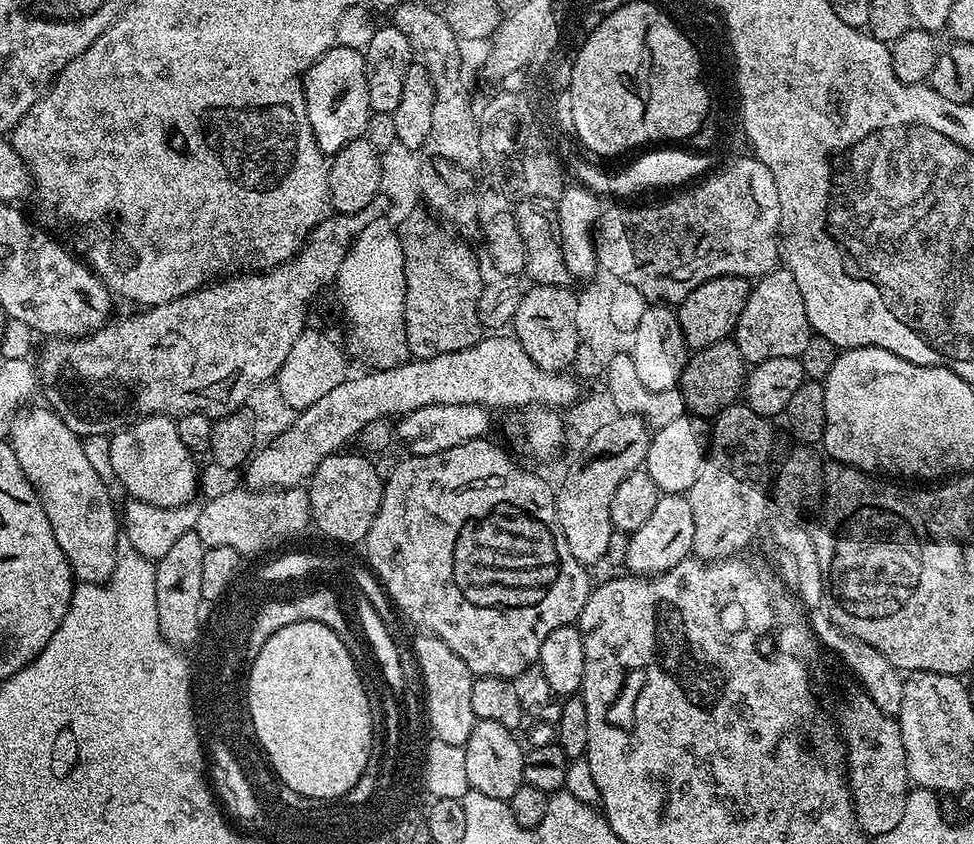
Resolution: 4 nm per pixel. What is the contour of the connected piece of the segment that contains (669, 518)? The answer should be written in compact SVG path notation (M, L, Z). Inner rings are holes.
M661 495L658 506L654 506L647 522L638 526L636 532L631 533L629 546L623 567L629 573L639 574L645 578L662 572L669 572L678 562L692 556L694 542L694 510L690 510L687 495Z

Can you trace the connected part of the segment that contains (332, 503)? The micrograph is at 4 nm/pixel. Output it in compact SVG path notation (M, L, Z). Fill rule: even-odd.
M341 450L334 456L327 456L318 466L320 476L360 476L360 482L344 482L344 484L320 484L314 490L322 490L322 526L319 531L328 535L332 540L341 540L344 544L358 545L365 539L380 509L384 480L382 472L371 464L369 457L364 454L351 456L348 450Z

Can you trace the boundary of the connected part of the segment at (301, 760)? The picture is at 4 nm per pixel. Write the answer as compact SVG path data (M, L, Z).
M294 622L294 626L282 626L254 658L246 685L256 742L272 772L290 790L310 799L343 798L362 778L374 747L365 681L341 637L341 633L322 626L322 622Z

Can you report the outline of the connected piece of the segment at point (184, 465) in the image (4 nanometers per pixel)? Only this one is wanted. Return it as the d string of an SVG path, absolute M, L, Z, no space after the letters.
M145 416L121 428L110 439L112 476L120 479L121 486L129 492L131 499L153 504L154 507L182 507L193 503L192 495L196 496L198 492L196 460L194 453L183 445L182 438L178 438L176 420L171 416Z

